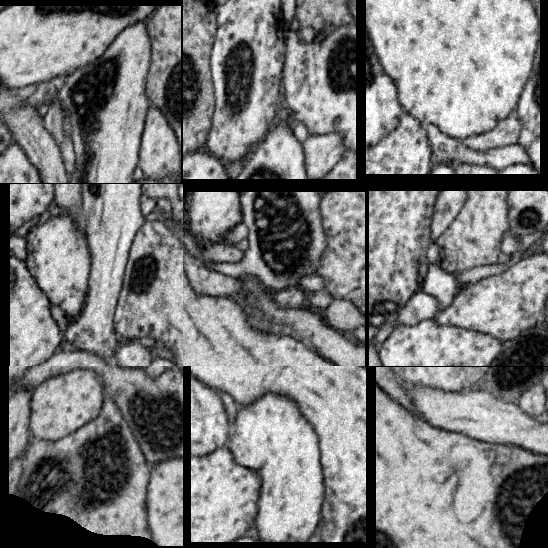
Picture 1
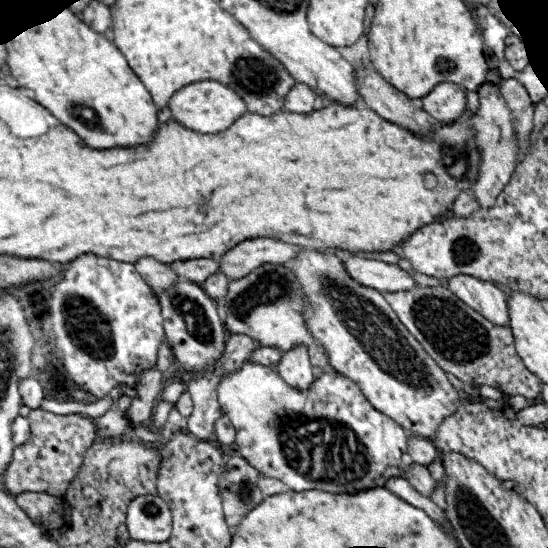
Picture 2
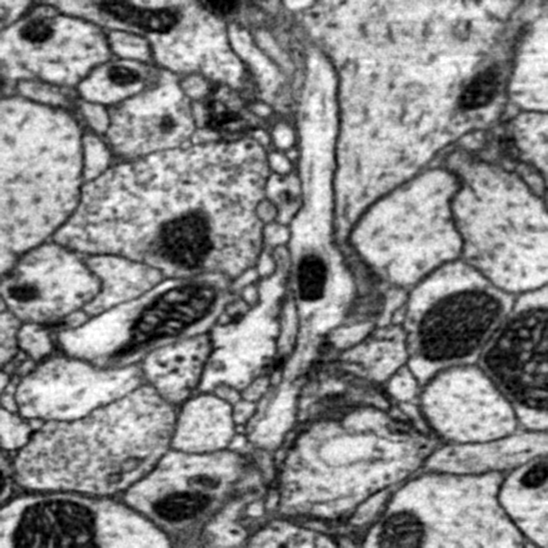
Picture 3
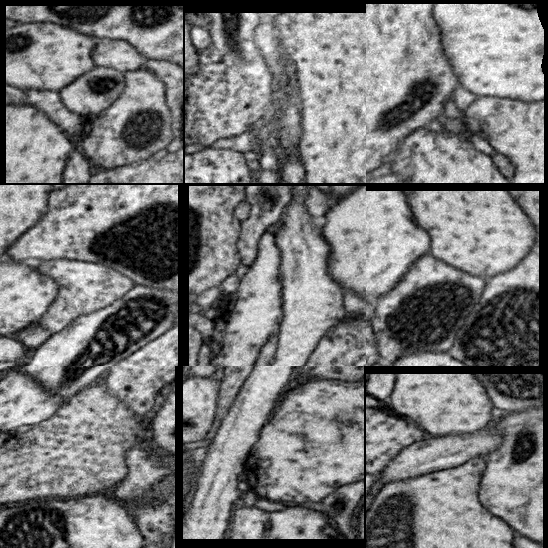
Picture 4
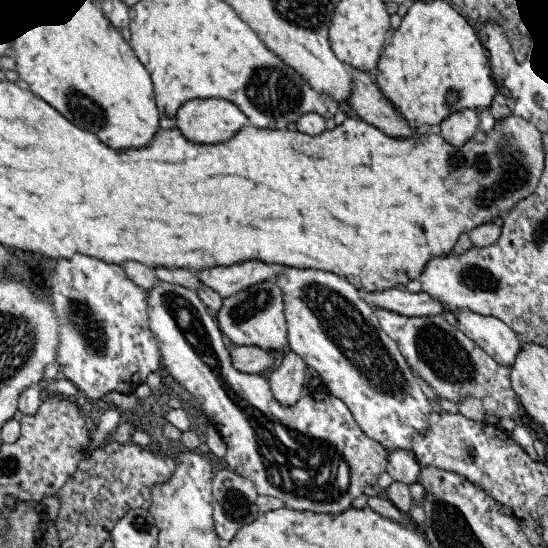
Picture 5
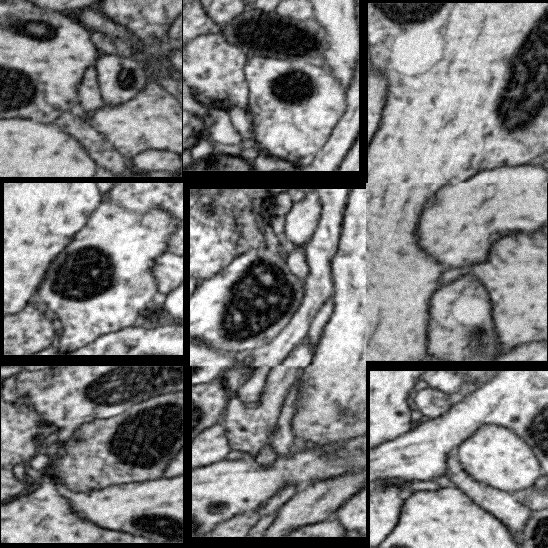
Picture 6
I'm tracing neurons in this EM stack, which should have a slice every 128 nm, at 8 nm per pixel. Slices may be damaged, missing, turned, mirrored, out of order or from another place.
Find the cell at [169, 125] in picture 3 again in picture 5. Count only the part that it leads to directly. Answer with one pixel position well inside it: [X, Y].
[182, 507]

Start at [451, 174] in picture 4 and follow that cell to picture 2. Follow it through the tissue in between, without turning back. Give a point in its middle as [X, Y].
[169, 33]

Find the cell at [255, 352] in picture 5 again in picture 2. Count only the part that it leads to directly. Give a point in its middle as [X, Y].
[200, 423]

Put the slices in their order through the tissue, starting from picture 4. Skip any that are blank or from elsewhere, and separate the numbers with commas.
4, 3, 1, 6, 2, 5

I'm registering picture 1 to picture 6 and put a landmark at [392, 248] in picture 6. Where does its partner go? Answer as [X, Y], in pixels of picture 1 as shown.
[280, 384]

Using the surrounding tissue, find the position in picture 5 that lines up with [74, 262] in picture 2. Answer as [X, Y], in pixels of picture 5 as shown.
[78, 268]

